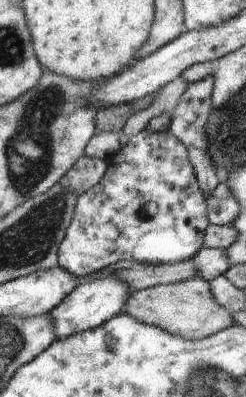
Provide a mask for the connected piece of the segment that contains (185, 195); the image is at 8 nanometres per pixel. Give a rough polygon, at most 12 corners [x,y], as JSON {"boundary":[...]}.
{"boundary":[[144,129],[78,196],[76,278],[194,259],[210,226],[183,141]]}

